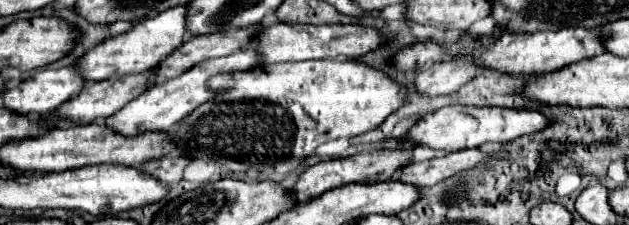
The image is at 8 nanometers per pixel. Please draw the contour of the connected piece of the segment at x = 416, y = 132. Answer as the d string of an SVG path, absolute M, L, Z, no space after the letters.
M450 105L442 107L436 113L426 115L406 137L414 139L416 143L424 143L432 149L444 149L448 153L460 151L466 147L480 147L484 143L508 143L516 137L530 135L542 131L552 121L544 117L540 111L530 109L510 109L510 107L462 107Z

